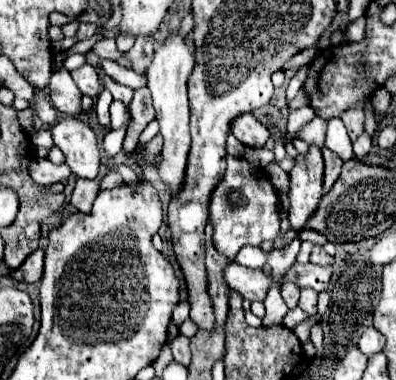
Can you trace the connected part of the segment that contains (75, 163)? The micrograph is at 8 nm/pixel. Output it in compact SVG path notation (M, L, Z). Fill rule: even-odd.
M73 115L57 121L51 127L51 135L55 145L65 153L67 165L77 177L95 179L99 173L99 147L95 133L81 119L81 115Z

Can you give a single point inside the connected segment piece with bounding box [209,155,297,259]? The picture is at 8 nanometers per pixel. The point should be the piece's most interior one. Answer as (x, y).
(244, 210)

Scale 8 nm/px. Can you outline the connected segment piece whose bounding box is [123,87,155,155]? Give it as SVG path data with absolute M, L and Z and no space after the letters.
M141 87L135 91L133 101L129 103L129 111L131 111L133 121L131 121L131 125L127 129L127 137L123 141L123 153L125 155L133 153L133 149L137 147L141 131L155 119L155 109L153 109L151 95L149 95L147 87Z

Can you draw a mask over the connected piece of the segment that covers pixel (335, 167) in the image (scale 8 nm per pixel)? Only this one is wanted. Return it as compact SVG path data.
M326 147L322 149L322 155L324 159L323 195L325 195L331 189L331 185L337 181L341 167L343 167L343 161Z

